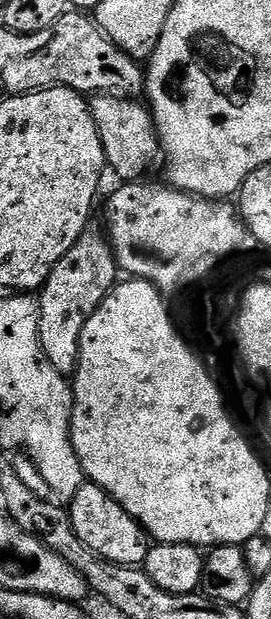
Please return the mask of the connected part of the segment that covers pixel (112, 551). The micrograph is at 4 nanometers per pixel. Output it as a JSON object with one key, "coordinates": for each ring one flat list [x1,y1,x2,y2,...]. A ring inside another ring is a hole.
{"coordinates":[[86,481,68,504,67,514,79,541,98,557,128,567,144,564,151,546,150,536,103,488]]}

